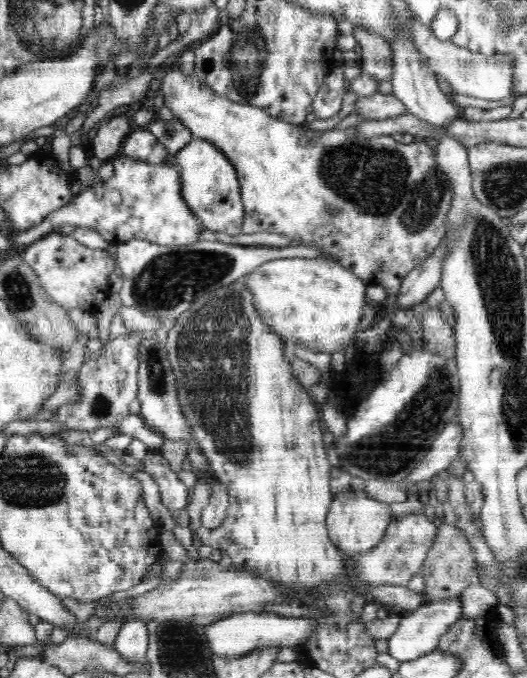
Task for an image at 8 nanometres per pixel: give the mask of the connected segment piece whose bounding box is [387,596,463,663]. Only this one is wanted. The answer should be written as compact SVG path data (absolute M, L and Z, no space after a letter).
M462 596L450 598L450 600L440 600L436 602L426 602L422 607L408 610L401 617L400 624L396 632L387 638L388 653L400 662L414 660L436 650L439 639L446 634L446 630L463 617Z

